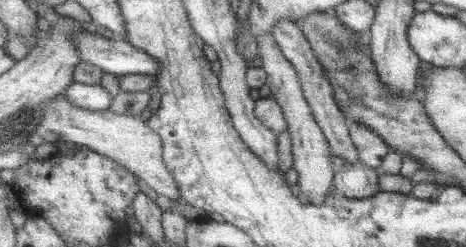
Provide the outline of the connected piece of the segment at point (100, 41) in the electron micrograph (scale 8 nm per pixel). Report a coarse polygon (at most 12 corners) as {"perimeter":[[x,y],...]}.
{"perimeter":[[80,29],[82,61],[110,74],[156,76],[160,62],[126,39]]}

